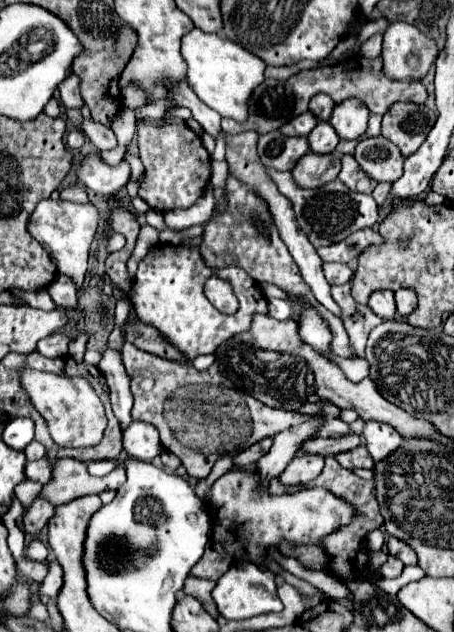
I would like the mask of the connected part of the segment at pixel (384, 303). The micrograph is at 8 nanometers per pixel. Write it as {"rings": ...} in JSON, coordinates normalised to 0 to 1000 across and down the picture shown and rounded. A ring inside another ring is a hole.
{"rings":[[[824,460],[811,473],[811,486],[841,505],[868,505],[872,498],[872,479],[863,460]]]}

